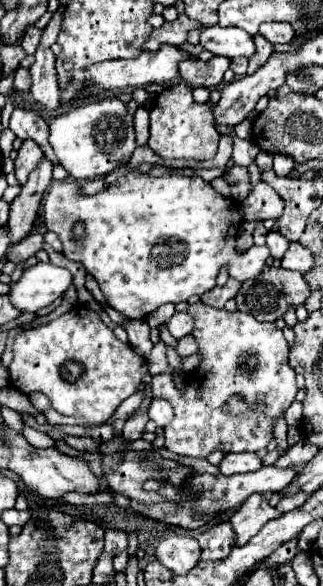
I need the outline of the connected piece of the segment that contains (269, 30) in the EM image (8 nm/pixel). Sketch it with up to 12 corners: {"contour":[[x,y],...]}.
{"contour":[[267,22],[259,34],[271,44],[291,42],[295,32],[291,24]]}

